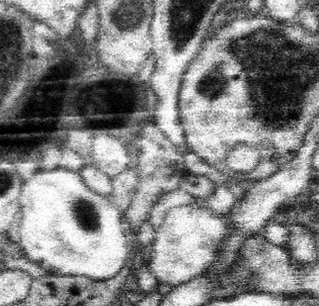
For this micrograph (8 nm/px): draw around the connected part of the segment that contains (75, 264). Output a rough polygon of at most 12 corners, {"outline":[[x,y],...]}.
{"outline":[[79,171],[22,185],[17,241],[94,281],[130,253],[125,213]]}

